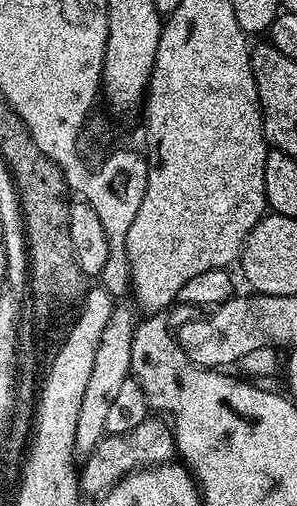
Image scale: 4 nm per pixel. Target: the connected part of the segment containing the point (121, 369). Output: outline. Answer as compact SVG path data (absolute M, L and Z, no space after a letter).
M122 308L115 309L104 328L104 336L100 336L100 348L96 348L96 360L92 364L92 376L88 380L88 389L84 391L84 401L80 403L80 416L76 420L75 451L79 455L91 454L98 441L106 434L108 412L124 380L131 377L130 361L132 360L132 336L136 318Z

